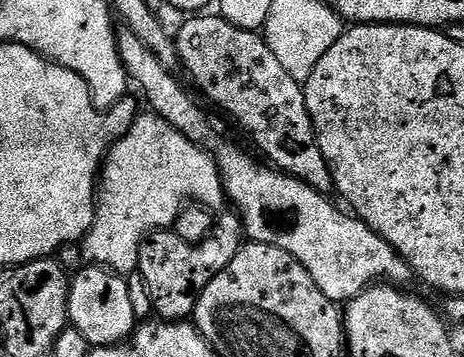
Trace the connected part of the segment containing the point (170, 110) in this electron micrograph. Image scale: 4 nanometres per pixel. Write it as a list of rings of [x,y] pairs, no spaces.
[[[128,29],[118,30],[117,48],[119,57],[125,66],[126,76],[132,82],[134,79],[141,86],[141,91],[145,94],[146,101],[149,102],[148,110],[152,114],[158,115],[163,121],[167,121],[179,133],[183,133],[183,137],[187,137],[193,143],[202,144],[205,150],[213,156],[225,186],[225,198],[232,206],[233,203],[237,206],[234,207],[236,214],[240,215],[245,234],[252,242],[287,249],[287,253],[291,253],[291,257],[295,257],[295,261],[299,261],[307,269],[307,273],[311,273],[315,285],[319,285],[319,289],[323,289],[323,294],[331,297],[331,301],[338,305],[348,303],[368,287],[374,286],[375,281],[405,285],[405,282],[411,279],[411,272],[403,261],[403,257],[399,257],[399,253],[393,246],[380,239],[362,219],[358,219],[348,210],[340,211],[329,200],[328,194],[316,191],[311,185],[307,185],[301,179],[286,175],[284,171],[274,169],[268,162],[262,161],[260,158],[252,159],[239,144],[217,135],[208,113],[185,92],[184,85],[173,76],[174,72],[170,68],[164,67],[159,61],[159,57],[155,57],[155,53],[151,53],[151,49],[147,49],[147,45],[143,45],[143,41],[139,41],[139,37],[135,37],[135,33],[131,33]]]

